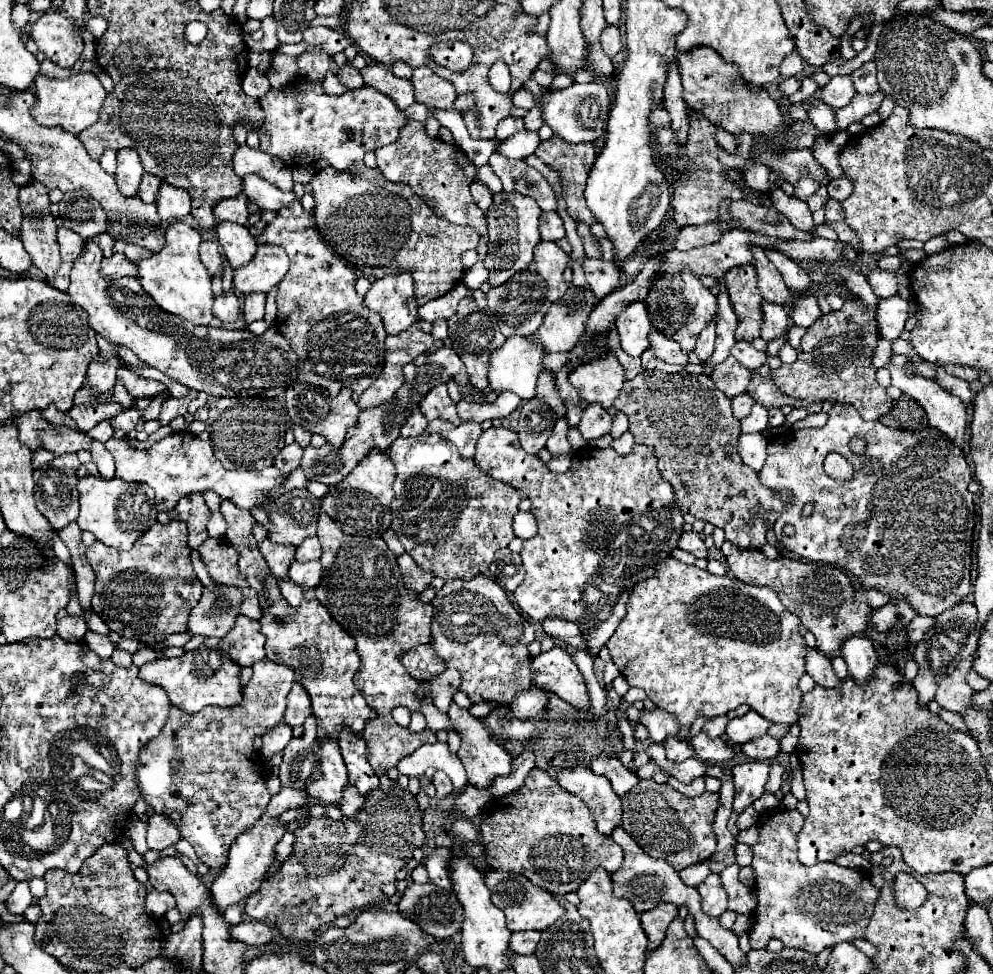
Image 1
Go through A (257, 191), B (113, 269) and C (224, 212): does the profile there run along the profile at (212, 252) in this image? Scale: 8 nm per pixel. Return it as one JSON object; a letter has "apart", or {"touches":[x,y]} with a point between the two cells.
{"A":"apart","B":"apart","C":"apart"}

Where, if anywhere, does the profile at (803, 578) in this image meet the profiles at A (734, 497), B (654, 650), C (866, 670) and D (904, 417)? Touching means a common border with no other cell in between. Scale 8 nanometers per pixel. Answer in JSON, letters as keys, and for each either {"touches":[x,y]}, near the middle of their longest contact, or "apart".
{"A":{"touches":[740,547]},"B":{"touches":[772,590]},"C":{"touches":[848,639]},"D":{"touches":[822,562]}}

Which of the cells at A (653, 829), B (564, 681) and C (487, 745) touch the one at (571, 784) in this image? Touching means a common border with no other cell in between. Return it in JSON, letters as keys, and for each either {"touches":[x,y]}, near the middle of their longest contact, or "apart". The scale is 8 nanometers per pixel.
{"A":{"touches":[621,811]},"B":"apart","C":"apart"}

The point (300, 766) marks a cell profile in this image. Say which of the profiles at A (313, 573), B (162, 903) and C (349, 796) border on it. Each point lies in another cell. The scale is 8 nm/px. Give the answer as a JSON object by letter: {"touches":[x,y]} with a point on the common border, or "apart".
{"A":"apart","B":"apart","C":"apart"}

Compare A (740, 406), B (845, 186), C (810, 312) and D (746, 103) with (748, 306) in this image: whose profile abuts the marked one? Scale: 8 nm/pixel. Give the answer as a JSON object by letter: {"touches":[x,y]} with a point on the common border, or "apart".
{"A":"apart","B":"apart","C":"apart","D":"apart"}

